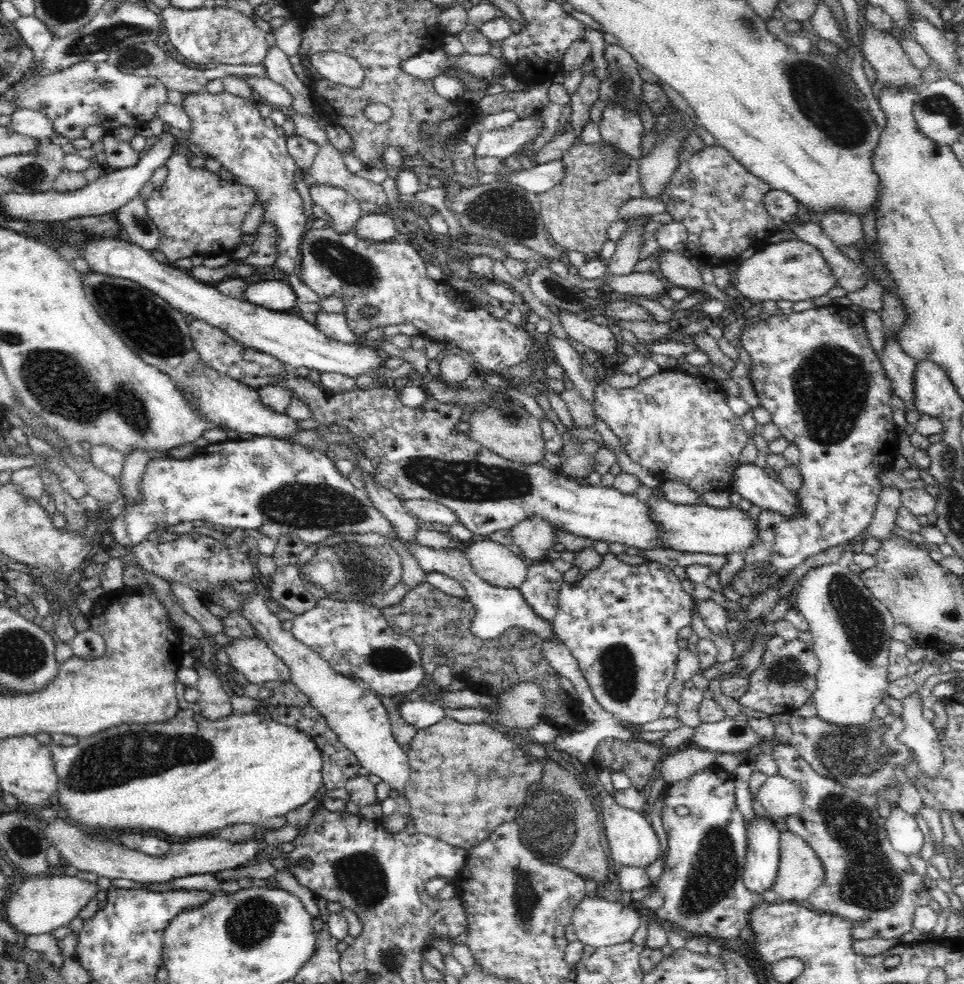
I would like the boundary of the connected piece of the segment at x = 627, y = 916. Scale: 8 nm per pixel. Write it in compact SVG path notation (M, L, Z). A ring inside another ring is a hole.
M604 896L586 897L577 903L572 912L571 922L577 940L585 946L614 946L616 943L628 942L640 926L640 914L634 905L609 901Z

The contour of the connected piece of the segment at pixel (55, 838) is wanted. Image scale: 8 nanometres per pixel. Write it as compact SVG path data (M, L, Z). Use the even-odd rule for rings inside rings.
M66 820L50 822L48 826L44 826L44 832L41 834L44 835L46 842L54 844L56 850L79 871L87 870L110 879L126 878L126 880L142 883L168 882L173 878L192 874L219 873L221 870L240 867L260 850L260 845L254 835L248 840L239 842L239 840L220 839L217 834L213 834L180 842L173 841L172 848L164 856L154 857L137 850L130 850L121 844L108 842L108 840L96 840L90 834L84 834L80 828L70 826Z

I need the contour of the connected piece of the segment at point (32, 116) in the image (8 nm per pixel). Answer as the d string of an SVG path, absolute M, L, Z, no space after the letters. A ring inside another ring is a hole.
M30 109L17 110L12 116L12 122L9 127L12 131L20 135L32 136L38 140L50 140L54 129L48 117L42 114L42 111Z

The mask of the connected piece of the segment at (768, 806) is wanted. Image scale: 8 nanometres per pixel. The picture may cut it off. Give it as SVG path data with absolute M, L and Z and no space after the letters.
M779 774L768 776L759 788L757 799L773 817L786 818L798 814L803 807L800 787Z

